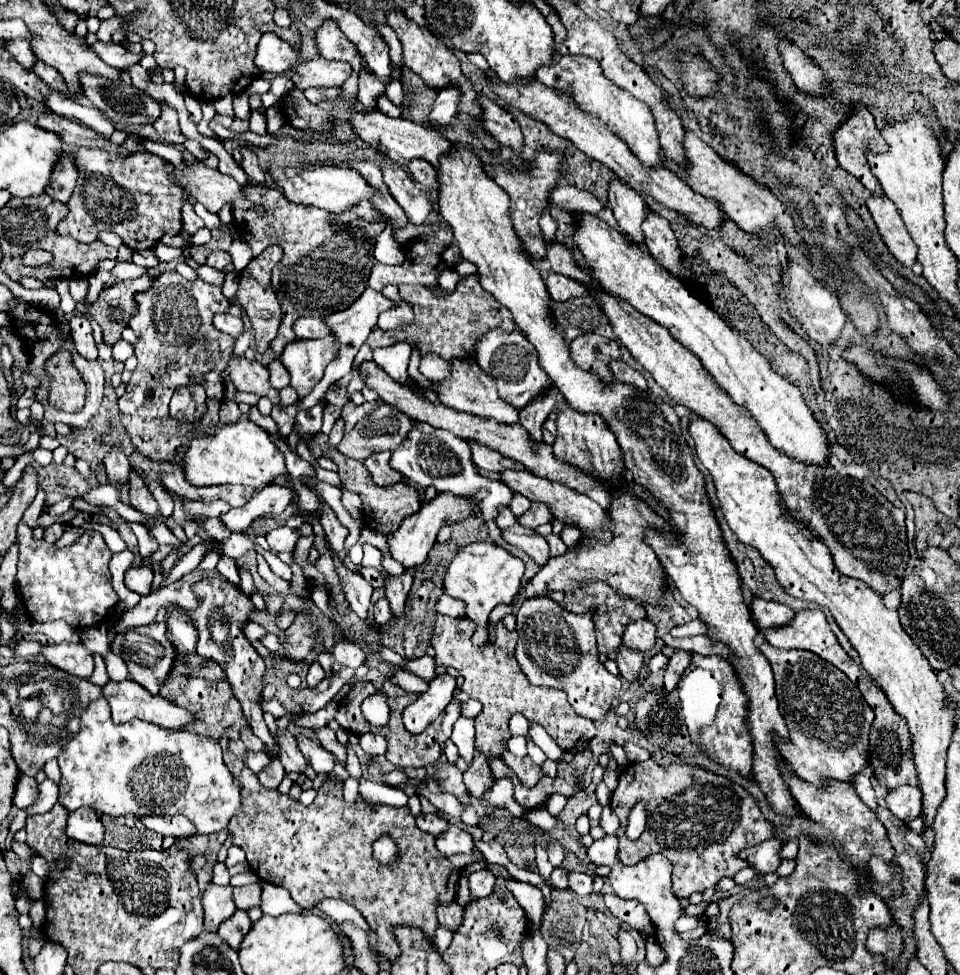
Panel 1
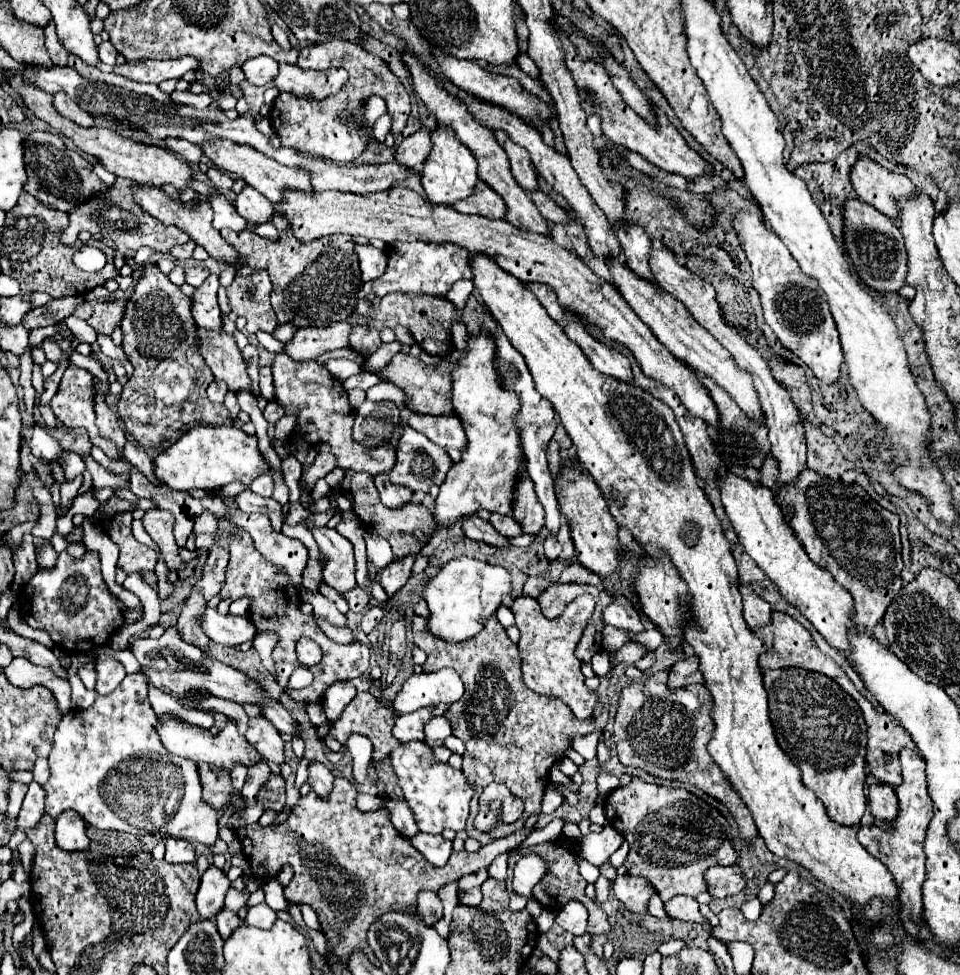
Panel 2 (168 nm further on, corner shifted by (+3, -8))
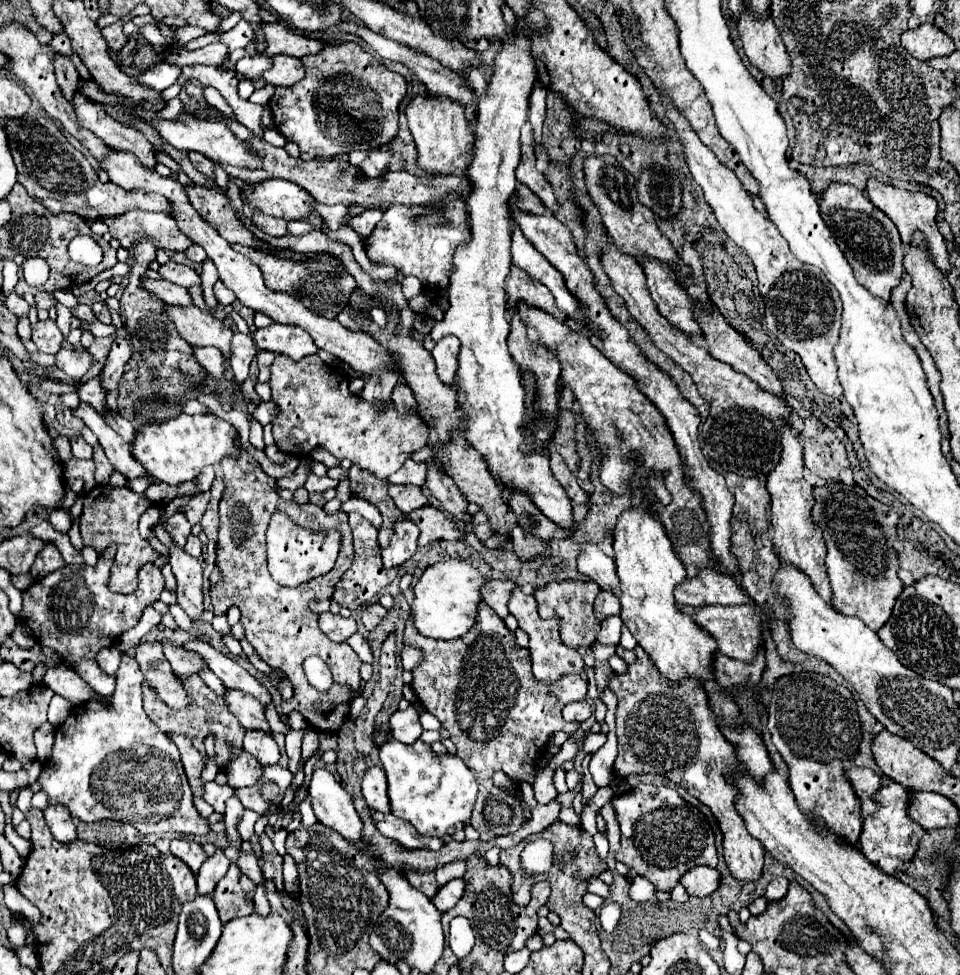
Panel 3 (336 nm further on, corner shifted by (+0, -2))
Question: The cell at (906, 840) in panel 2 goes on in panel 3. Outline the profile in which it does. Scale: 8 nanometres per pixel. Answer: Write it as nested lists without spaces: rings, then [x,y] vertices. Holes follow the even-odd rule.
[[[890,782],[888,786],[882,786],[880,794],[876,796],[878,796],[876,800],[880,800],[880,808],[864,818],[860,834],[860,850],[872,864],[876,864],[886,874],[902,874],[904,868],[910,864],[912,856],[916,854],[918,842],[922,840],[926,830],[910,818],[908,808],[912,800],[912,788],[898,782]]]

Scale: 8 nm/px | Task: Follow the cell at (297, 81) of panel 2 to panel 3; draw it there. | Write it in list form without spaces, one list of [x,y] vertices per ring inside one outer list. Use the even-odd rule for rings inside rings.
[[[287,55],[272,57],[273,65],[268,72],[264,72],[264,80],[274,86],[292,86],[306,78],[306,70],[300,59]]]

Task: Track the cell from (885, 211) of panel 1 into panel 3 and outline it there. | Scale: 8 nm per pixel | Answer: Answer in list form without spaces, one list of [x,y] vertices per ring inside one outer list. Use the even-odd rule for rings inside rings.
[[[830,184],[826,188],[820,202],[820,212],[840,250],[850,262],[856,280],[874,296],[890,300],[890,290],[896,288],[904,276],[904,244],[896,224],[884,212],[880,212],[880,208],[876,208],[864,196],[864,192],[846,184]]]

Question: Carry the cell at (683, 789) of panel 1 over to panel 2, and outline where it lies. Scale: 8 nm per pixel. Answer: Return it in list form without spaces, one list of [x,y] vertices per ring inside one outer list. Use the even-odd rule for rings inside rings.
[[[631,778],[625,788],[613,790],[605,800],[605,812],[611,826],[627,840],[629,854],[625,866],[629,874],[643,876],[653,882],[663,902],[675,894],[697,896],[707,890],[703,872],[711,866],[735,864],[737,852],[729,842],[729,824],[719,814],[701,812],[703,802],[687,790],[663,788],[647,784],[641,778]],[[711,814],[711,816],[709,816]],[[713,818],[713,820],[703,820]]]

